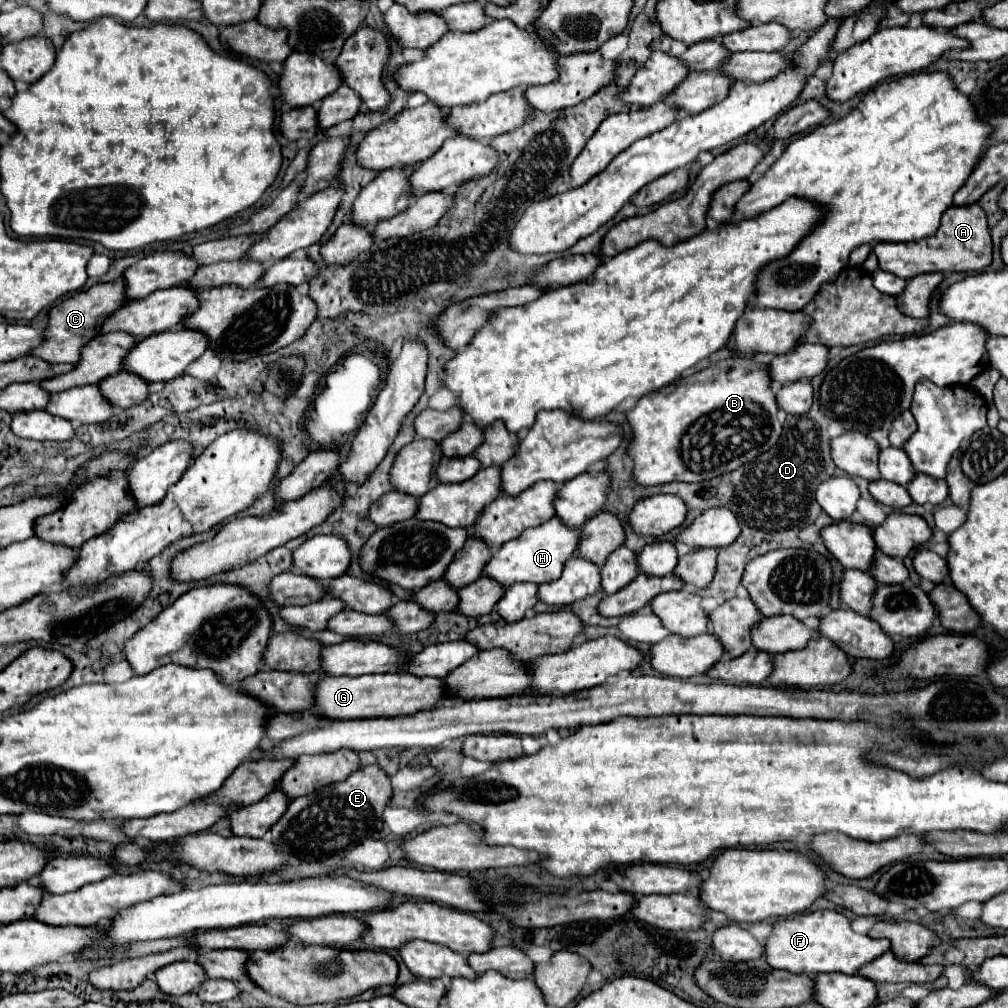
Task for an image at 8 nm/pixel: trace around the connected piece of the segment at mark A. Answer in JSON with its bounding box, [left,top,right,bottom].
[873,203,993,281]

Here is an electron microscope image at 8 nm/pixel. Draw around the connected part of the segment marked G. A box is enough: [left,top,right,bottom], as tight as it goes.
[315,673,447,719]

